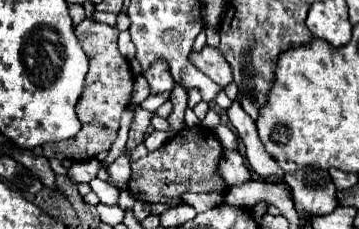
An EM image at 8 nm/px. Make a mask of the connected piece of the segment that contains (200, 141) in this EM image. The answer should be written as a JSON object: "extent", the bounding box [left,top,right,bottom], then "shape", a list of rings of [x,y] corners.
{"extent":[128,125,228,207],"shape":[[[200,125],[186,127],[180,133],[176,133],[168,143],[164,143],[160,149],[132,163],[132,177],[128,181],[128,191],[136,201],[148,205],[166,205],[166,207],[182,205],[182,195],[188,191],[226,193],[228,185],[218,175],[220,169],[218,165],[222,155],[224,149],[214,131]]]}

